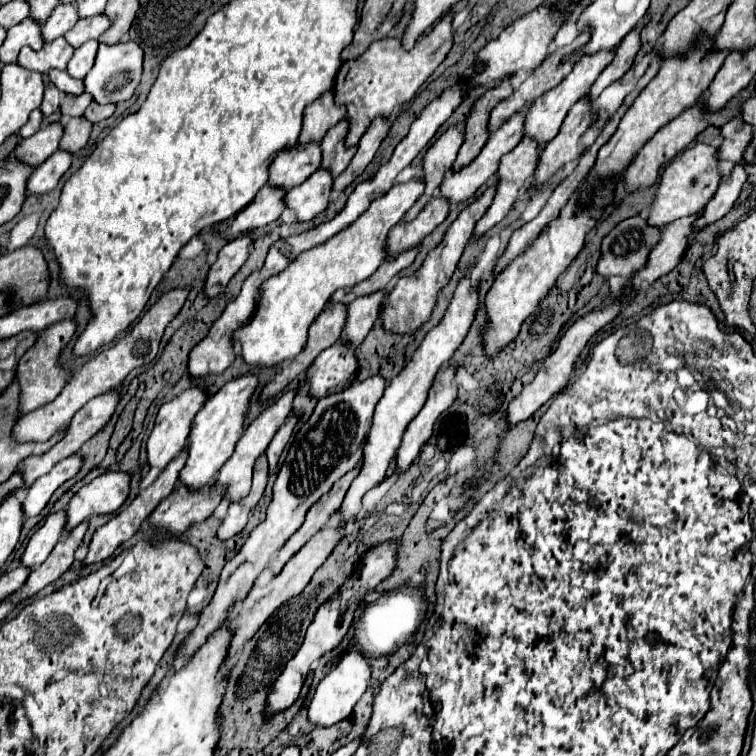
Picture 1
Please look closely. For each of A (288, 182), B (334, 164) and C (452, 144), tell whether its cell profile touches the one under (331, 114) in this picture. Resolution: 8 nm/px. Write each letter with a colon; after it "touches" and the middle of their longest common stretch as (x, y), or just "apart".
A: touches (307, 142)
B: touches (331, 127)
C: apart

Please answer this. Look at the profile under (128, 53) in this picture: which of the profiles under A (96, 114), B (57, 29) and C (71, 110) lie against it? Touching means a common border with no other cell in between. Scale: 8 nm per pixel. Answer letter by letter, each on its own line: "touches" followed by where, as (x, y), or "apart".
A: touches (103, 104)
B: apart
C: touches (88, 94)

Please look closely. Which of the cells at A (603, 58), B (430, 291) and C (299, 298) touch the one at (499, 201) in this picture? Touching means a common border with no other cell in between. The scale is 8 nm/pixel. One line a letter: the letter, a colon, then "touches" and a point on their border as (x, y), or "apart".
A: touches (534, 139)
B: touches (485, 211)
C: apart

